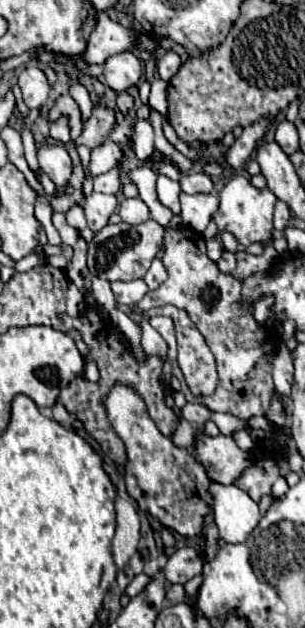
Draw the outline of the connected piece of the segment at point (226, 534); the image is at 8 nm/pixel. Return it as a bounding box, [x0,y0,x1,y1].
[208,482,262,544]

